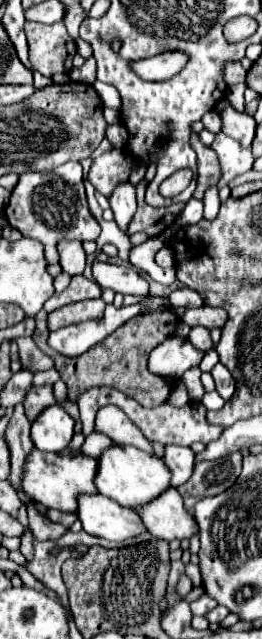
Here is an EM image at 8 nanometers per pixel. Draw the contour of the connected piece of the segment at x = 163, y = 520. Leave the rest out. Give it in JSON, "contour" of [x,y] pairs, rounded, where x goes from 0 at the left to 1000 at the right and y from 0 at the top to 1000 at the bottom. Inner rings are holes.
{"contour":[[[660,762],[622,768],[576,787],[553,787],[553,793],[515,793],[508,800],[523,800],[553,828],[599,844],[698,847],[760,831],[729,803],[698,793],[698,778]]]}

